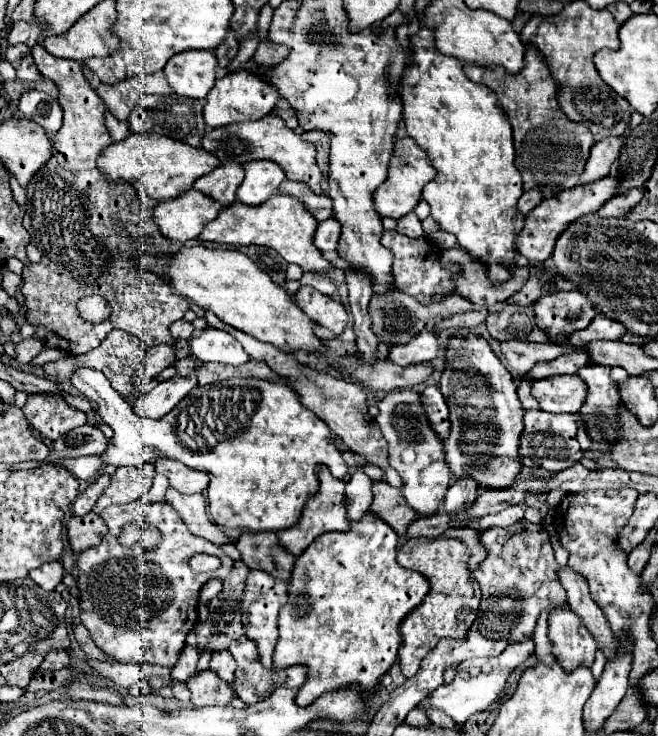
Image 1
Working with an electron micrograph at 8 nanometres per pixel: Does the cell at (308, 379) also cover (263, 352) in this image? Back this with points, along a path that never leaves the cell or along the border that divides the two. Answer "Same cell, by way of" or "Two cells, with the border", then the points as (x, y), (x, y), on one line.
Same cell, by way of (283, 366)

